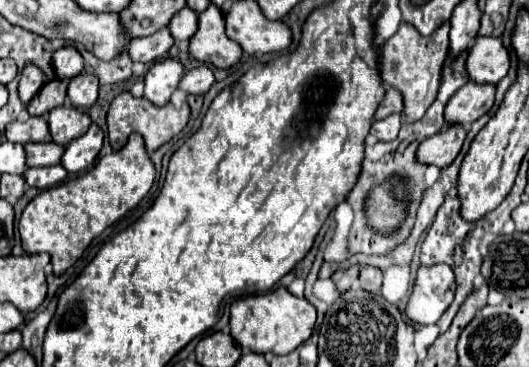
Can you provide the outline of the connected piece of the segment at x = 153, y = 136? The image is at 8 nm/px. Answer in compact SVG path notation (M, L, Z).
M121 92L111 102L111 108L109 108L109 114L107 114L107 128L109 128L107 134L109 134L109 142L111 142L113 150L119 150L127 142L129 134L137 132L137 134L143 136L145 148L151 154L159 146L163 146L165 142L169 142L175 134L179 134L185 128L187 120L189 120L189 106L187 106L187 102L181 104L181 108L175 108L173 104L155 106L147 98L135 98L131 92Z

